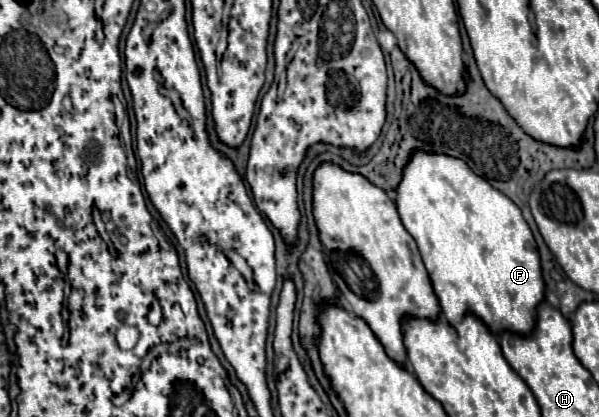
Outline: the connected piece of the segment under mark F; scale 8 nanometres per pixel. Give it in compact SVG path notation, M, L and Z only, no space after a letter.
M415 148L403 168L401 182L395 190L395 202L403 226L419 246L433 290L439 298L441 316L447 322L457 326L463 314L471 312L481 318L493 334L499 334L499 328L531 332L531 308L543 300L541 264L535 238L511 198L493 188L485 178L477 176L461 158Z

